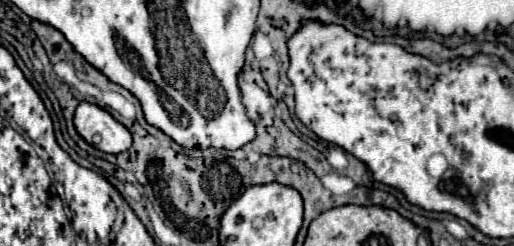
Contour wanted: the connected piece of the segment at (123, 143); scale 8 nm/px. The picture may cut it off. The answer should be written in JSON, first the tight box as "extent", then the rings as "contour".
{"extent":[73,103,131,153],"contour":[[[79,103],[73,117],[77,133],[103,153],[123,153],[131,147],[131,133],[117,123],[105,109],[93,103]]]}

